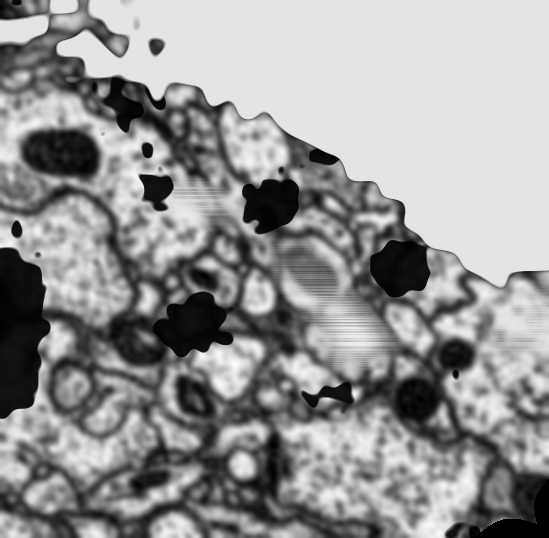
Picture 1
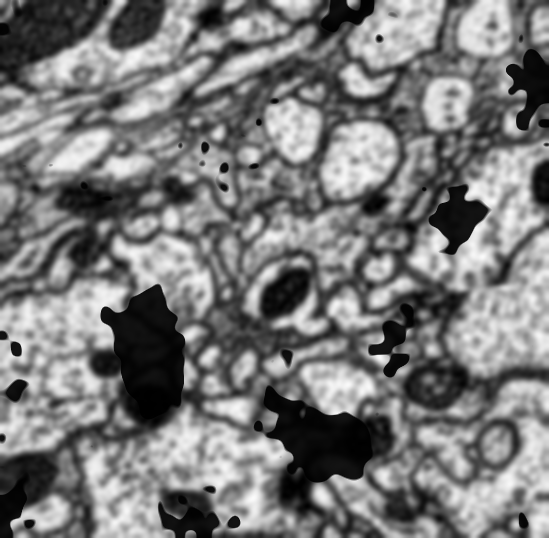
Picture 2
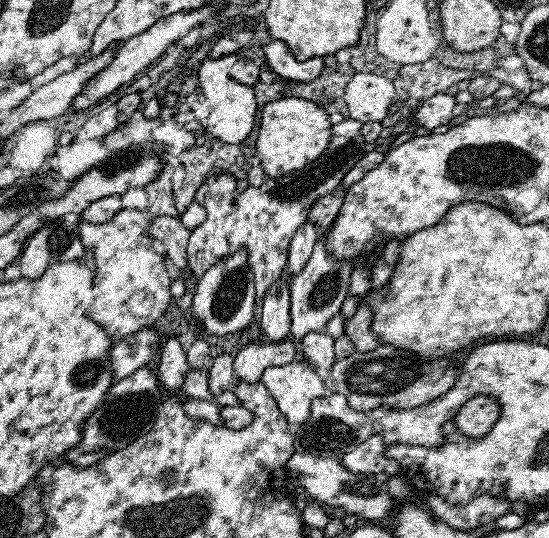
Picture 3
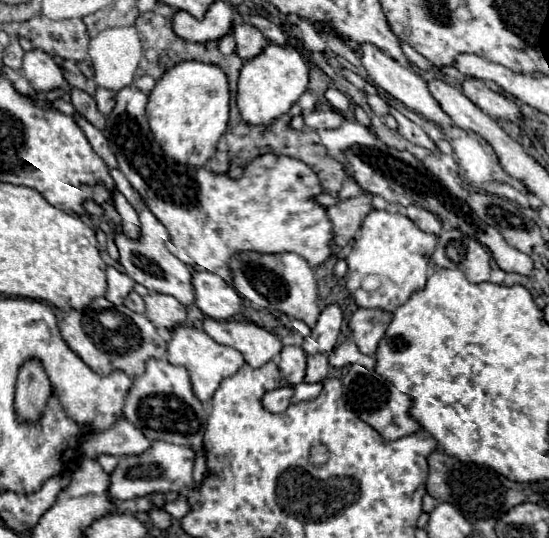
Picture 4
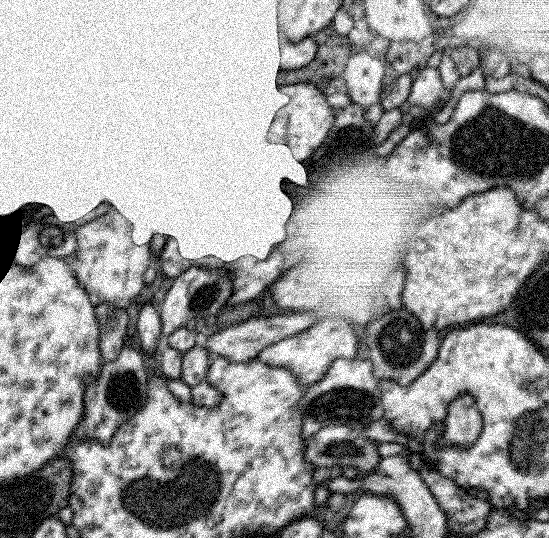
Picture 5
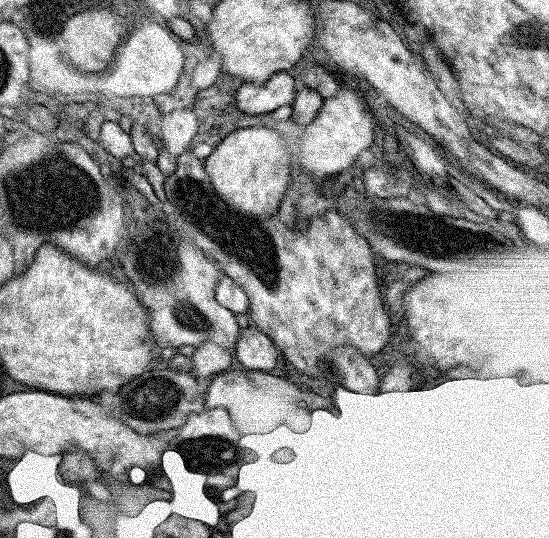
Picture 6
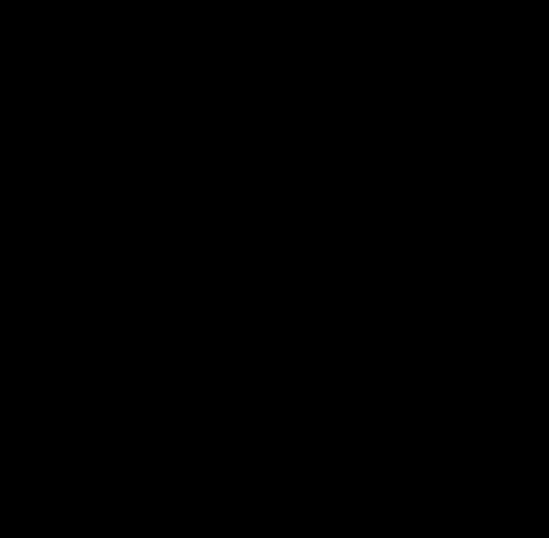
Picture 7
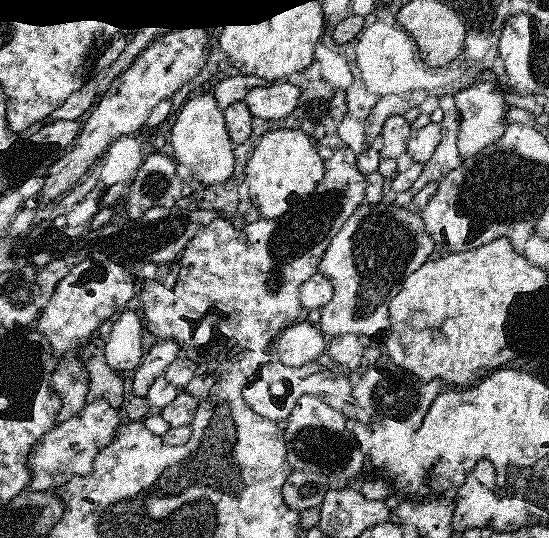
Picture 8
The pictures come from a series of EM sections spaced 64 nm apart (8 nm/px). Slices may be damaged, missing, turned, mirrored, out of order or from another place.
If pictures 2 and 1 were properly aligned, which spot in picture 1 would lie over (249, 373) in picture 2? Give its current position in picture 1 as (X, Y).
(317, 351)

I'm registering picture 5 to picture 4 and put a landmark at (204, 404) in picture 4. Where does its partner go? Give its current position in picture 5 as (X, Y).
(310, 392)

